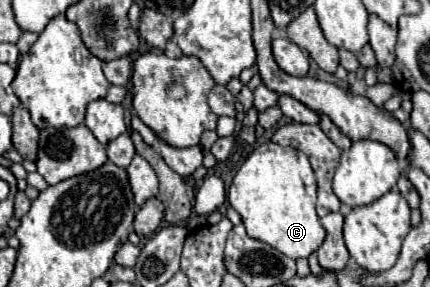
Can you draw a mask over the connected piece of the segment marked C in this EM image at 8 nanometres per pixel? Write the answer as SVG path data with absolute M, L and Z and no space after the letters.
M273 141L261 143L243 161L227 191L229 205L241 215L247 235L271 245L291 259L309 257L325 241L325 229L315 211L317 181L305 153Z

